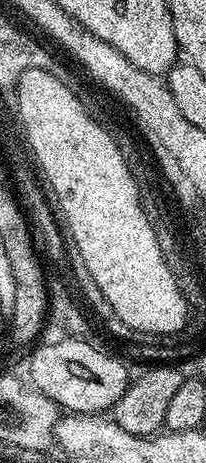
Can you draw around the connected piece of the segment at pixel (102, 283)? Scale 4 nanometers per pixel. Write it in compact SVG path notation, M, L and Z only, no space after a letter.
M42 68L23 70L18 76L17 89L20 92L20 118L26 120L28 130L29 155L38 163L54 191L54 200L66 219L70 240L78 251L75 252L77 259L82 260L92 274L116 318L134 334L175 335L181 332L188 321L186 300L160 252L128 166L107 129L89 116L88 108L78 102L67 87Z

